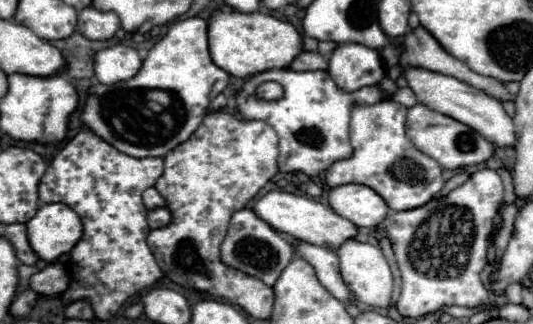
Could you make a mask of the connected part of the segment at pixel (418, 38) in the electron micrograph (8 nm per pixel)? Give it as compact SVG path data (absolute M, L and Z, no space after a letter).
M417 27L415 31L409 31L409 33L405 35L403 51L401 51L399 63L393 65L393 67L389 67L389 69L387 69L387 75L389 75L391 79L397 79L397 77L403 75L403 71L405 71L407 67L419 67L419 69L427 69L427 71L451 75L451 77L455 77L455 79L459 79L459 81L463 81L463 83L467 83L467 85L471 85L471 87L477 87L477 89L485 91L487 95L491 95L491 97L495 97L495 99L499 99L499 101L513 101L513 99L515 99L515 95L509 93L509 89L507 89L501 81L497 81L497 79L493 79L493 77L483 77L483 75L471 71L463 61L451 57L451 55L435 41L435 37L433 37L427 29L423 29L423 27Z

